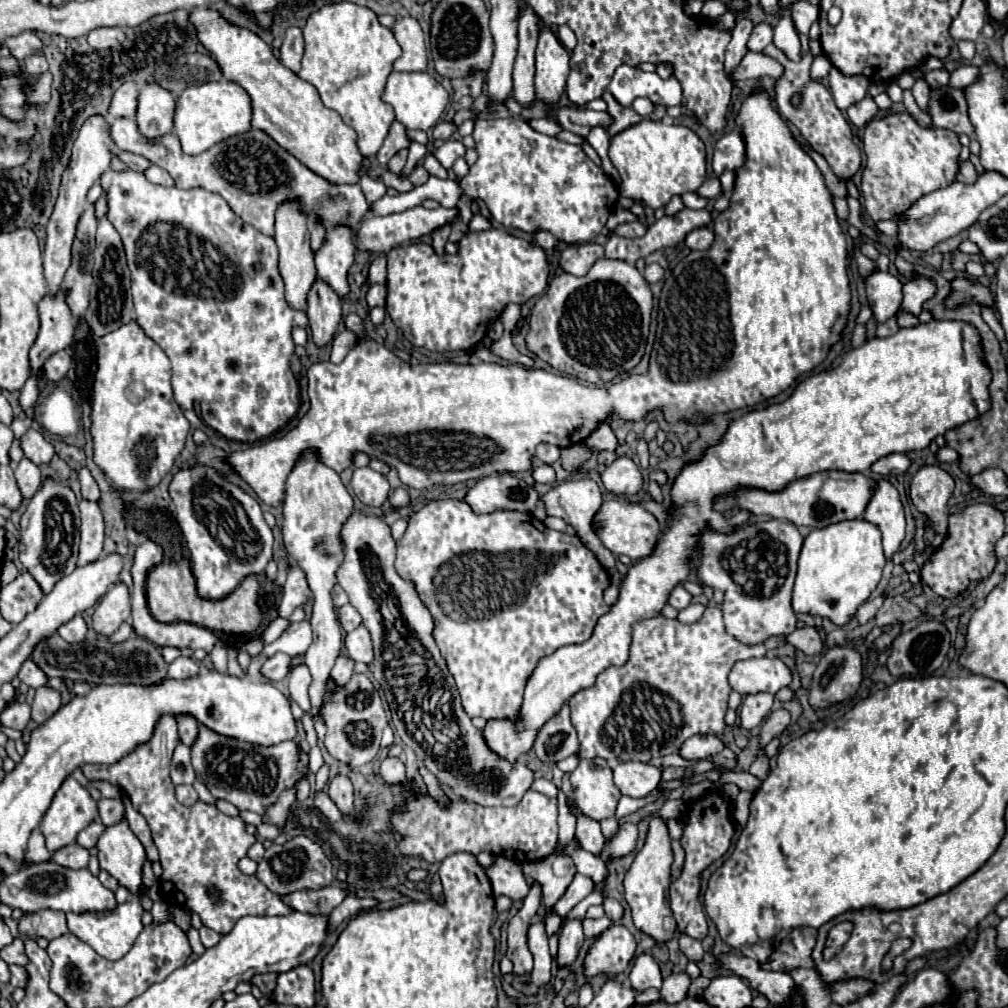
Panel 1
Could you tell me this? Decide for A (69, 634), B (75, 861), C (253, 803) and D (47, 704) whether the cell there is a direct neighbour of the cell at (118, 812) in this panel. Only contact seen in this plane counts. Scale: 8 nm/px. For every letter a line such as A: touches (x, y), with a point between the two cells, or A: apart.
A: apart
B: apart
C: apart
D: apart

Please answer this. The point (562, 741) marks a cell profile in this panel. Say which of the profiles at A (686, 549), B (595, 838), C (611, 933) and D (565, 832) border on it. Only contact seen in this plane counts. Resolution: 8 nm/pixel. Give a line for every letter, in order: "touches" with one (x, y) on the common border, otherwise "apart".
A: touches (546, 722)
B: apart
C: apart
D: apart

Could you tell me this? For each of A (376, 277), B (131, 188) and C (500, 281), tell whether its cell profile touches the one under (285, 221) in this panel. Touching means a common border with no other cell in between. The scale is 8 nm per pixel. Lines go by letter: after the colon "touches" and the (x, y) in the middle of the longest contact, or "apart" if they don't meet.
A: apart
B: touches (282, 279)
C: apart

